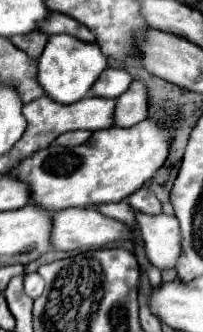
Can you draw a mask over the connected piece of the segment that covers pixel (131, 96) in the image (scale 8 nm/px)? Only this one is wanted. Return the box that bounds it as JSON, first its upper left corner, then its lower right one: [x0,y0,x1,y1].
[114,81,146,127]

